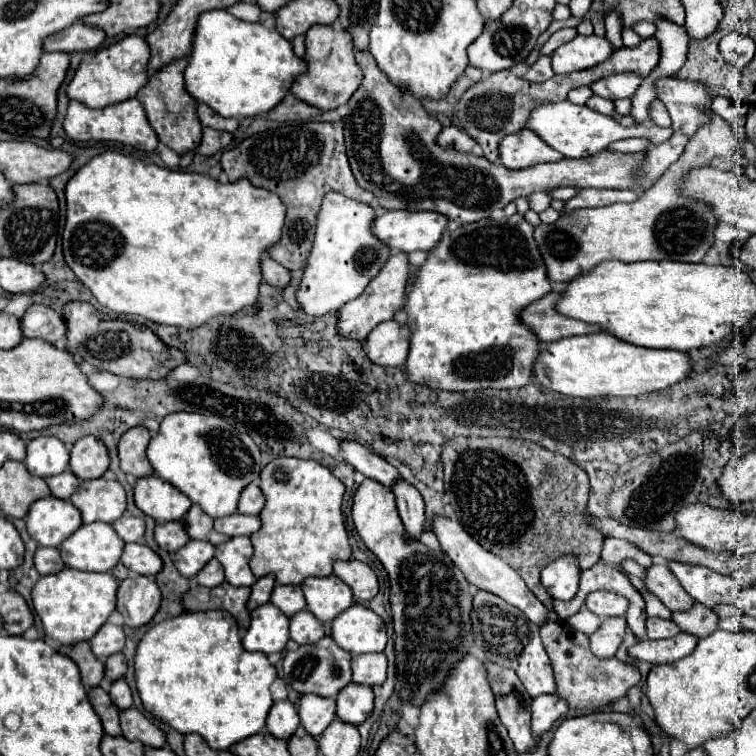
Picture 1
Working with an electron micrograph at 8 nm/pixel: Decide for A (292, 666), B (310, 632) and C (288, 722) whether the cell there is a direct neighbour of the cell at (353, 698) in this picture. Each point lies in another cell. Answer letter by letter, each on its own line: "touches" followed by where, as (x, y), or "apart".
A: touches (342, 689)
B: apart
C: apart

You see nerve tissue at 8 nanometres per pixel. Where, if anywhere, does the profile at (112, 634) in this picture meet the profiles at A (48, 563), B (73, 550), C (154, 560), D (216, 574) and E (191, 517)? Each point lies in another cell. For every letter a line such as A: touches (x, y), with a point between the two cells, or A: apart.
A: apart
B: apart
C: apart
D: apart
E: apart

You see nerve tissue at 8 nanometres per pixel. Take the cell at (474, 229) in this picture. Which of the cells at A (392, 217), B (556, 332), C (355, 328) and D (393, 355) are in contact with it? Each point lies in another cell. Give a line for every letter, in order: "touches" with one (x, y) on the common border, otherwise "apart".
A: touches (438, 241)
B: touches (526, 325)
C: touches (404, 299)
D: touches (407, 343)

